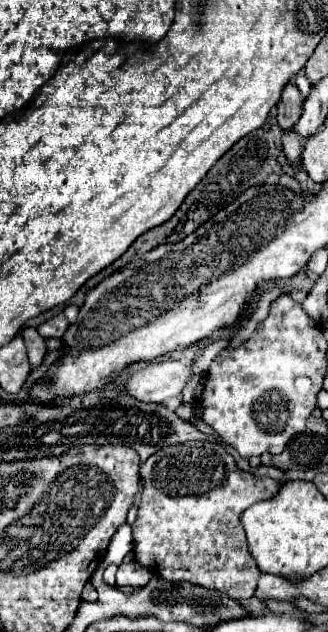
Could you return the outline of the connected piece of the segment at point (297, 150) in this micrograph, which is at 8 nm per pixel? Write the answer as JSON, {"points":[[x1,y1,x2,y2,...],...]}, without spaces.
{"points":[[285,131,285,135,283,135,283,153,289,161,301,159,301,141,293,131]]}

